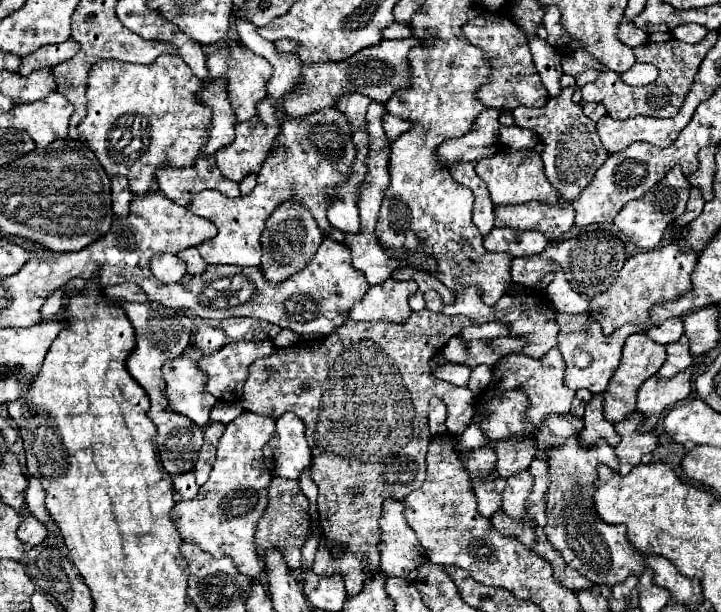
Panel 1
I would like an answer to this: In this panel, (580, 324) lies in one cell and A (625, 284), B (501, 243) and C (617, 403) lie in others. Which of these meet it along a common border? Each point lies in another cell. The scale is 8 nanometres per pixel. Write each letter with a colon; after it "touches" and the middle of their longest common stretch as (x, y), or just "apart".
A: touches (614, 331)
B: apart
C: touches (620, 357)

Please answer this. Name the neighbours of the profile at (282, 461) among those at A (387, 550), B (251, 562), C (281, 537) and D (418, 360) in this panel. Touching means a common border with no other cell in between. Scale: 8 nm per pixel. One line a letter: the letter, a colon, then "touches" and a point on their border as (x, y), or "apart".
A: apart
B: touches (263, 448)
C: touches (285, 478)
D: touches (304, 432)

